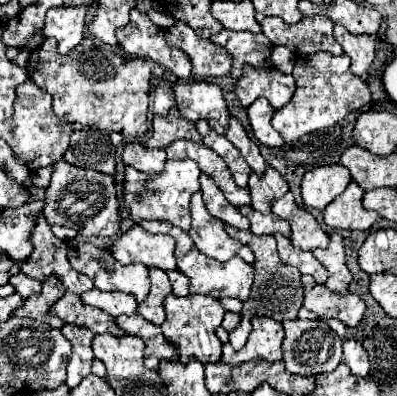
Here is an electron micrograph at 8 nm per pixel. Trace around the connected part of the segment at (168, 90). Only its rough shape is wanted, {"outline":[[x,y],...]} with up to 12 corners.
{"outline":[[168,81],[154,89],[154,115],[166,115],[174,105]]}

